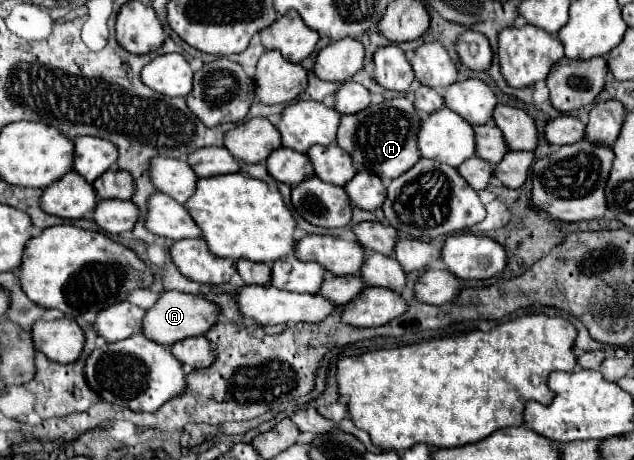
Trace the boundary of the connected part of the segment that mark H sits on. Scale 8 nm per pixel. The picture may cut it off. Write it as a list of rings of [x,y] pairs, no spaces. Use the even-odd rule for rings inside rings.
[[[399,96],[389,102],[371,104],[367,110],[357,114],[343,116],[337,132],[337,144],[353,156],[357,170],[361,168],[381,176],[383,180],[393,180],[421,160],[421,152],[417,152],[419,128],[421,116],[417,114],[413,102],[405,96]]]

